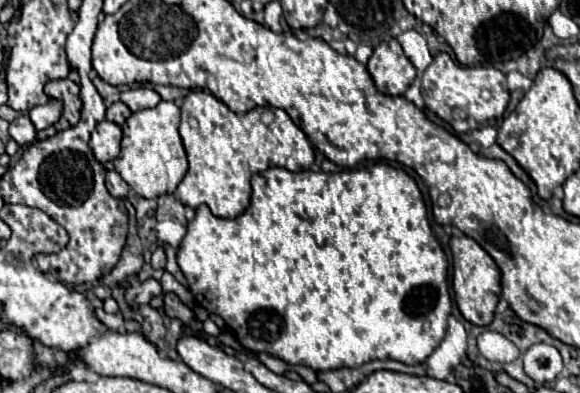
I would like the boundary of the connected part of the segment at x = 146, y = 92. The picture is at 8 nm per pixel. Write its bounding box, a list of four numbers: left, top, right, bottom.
[121,87,161,111]

